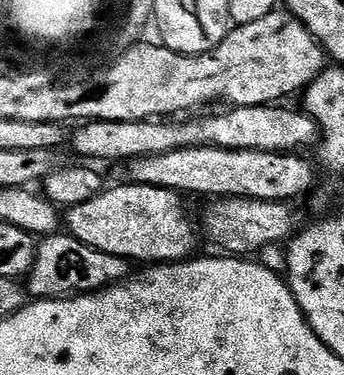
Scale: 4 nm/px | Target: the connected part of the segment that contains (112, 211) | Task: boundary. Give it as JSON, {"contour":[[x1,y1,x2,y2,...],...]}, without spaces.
{"contour":[[123,184,105,188,94,199,71,206,66,213,67,232,86,247,94,247,94,251,124,257,129,263,189,260,197,252,196,229,188,218,185,198,173,189]]}

